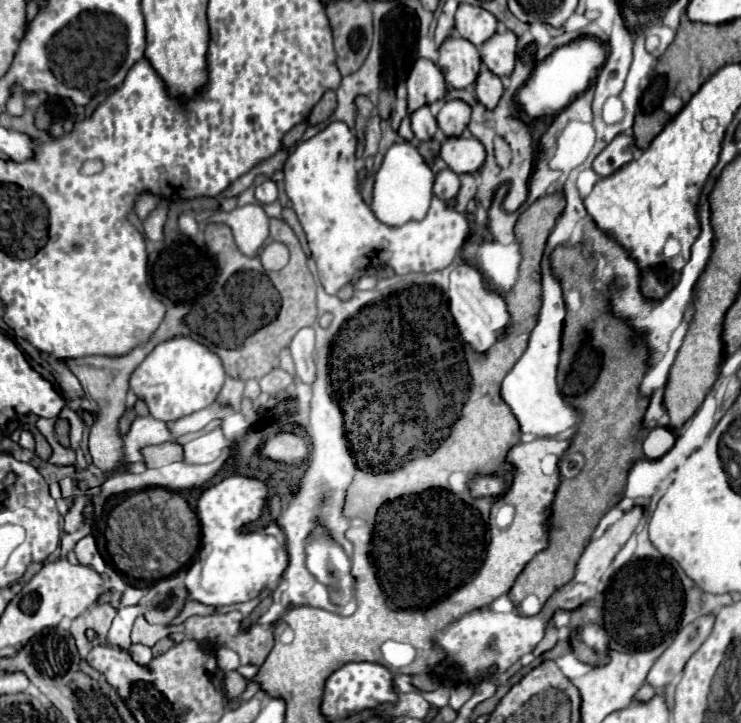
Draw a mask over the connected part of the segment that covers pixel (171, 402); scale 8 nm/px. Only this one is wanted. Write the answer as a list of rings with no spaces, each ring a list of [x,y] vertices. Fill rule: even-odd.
[[[172,338],[158,344],[134,370],[130,378],[130,388],[140,400],[146,402],[152,418],[174,422],[182,416],[210,406],[224,384],[224,376],[226,374],[222,362],[214,352],[194,342],[192,338]]]

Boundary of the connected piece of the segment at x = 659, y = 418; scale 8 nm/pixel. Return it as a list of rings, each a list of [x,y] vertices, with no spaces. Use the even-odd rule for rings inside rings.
[[[664,388],[656,390],[650,398],[650,406],[648,412],[644,416],[644,426],[654,428],[654,426],[668,426],[668,412],[664,412]]]

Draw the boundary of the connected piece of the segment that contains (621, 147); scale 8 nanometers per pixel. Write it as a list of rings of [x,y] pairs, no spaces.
[[[618,134],[594,160],[592,168],[600,176],[610,176],[624,164],[628,164],[634,158],[636,152],[636,142],[630,134]]]

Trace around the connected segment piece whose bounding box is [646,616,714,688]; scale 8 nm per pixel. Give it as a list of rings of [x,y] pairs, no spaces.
[[[700,616],[692,624],[688,624],[672,642],[672,646],[656,660],[652,670],[646,676],[646,682],[654,688],[662,688],[676,680],[676,676],[684,670],[684,664],[690,660],[690,656],[700,648],[700,644],[706,640],[714,624],[714,616]]]

